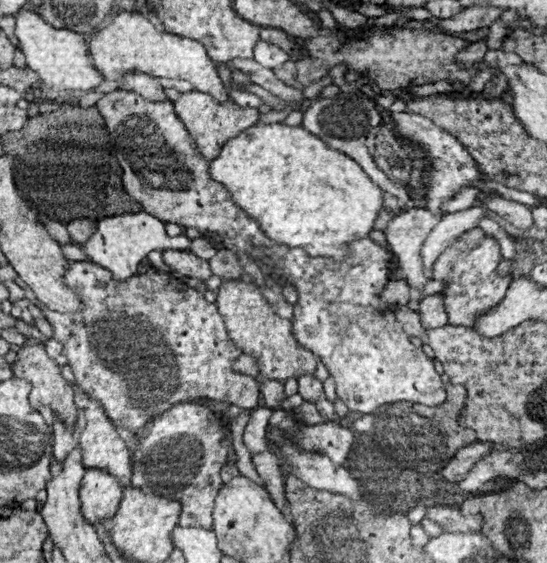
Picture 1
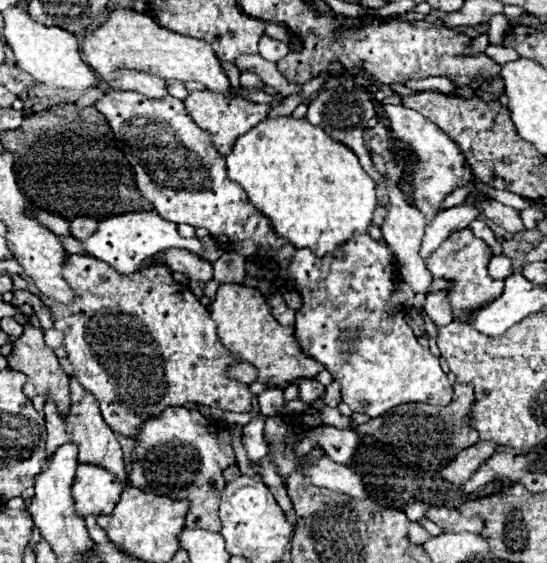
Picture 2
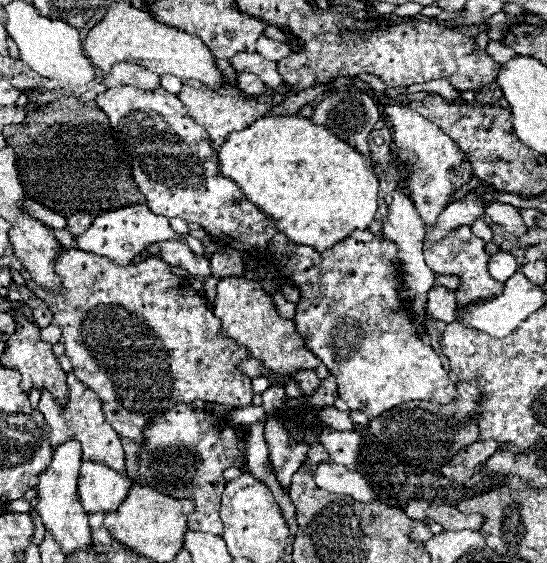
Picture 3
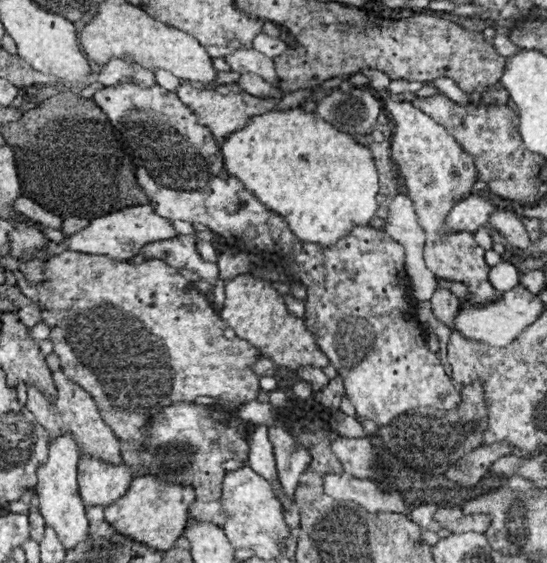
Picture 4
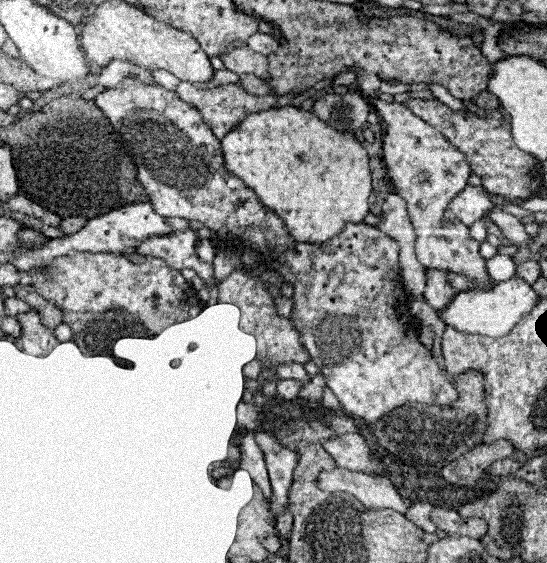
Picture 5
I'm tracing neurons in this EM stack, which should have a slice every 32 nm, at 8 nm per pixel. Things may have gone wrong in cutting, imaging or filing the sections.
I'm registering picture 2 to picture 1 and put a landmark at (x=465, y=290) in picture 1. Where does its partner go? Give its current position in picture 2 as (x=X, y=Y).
(x=464, y=289)

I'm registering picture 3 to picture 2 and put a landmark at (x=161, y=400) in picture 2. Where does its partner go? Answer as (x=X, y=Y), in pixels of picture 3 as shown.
(x=165, y=398)

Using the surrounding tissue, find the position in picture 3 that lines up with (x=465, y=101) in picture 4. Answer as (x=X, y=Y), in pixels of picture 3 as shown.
(x=461, y=102)

